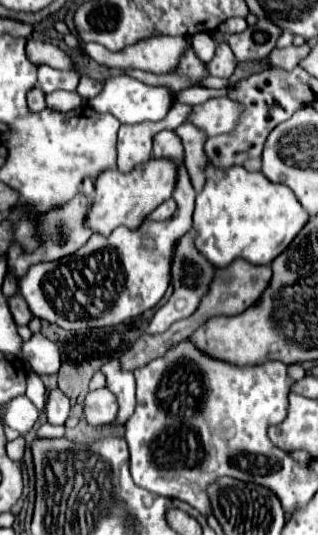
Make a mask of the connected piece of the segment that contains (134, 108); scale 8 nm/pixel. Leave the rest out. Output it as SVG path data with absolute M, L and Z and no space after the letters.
M126 75L110 77L108 81L104 81L102 93L88 101L88 105L94 111L110 113L124 125L136 125L136 123L142 123L142 121L152 121L152 123L162 121L168 115L172 103L174 103L174 91L170 87L162 87L162 85L152 87L152 85L146 85L146 83L136 81L132 77L126 77Z

